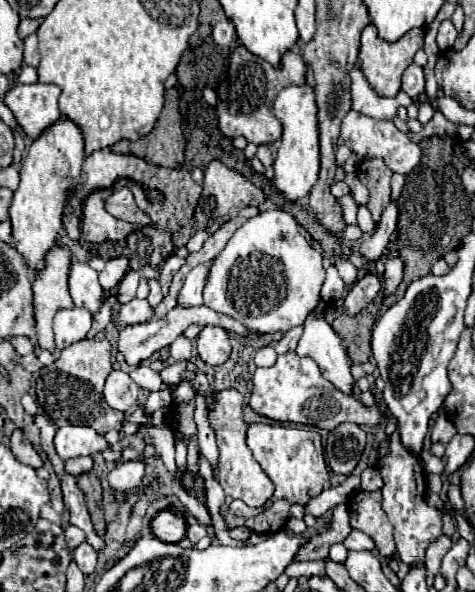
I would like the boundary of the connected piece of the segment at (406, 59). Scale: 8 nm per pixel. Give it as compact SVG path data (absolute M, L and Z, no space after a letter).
M366 25L362 31L362 39L360 39L360 69L364 73L364 77L368 79L368 83L376 89L378 95L384 97L394 97L400 91L400 77L404 73L404 69L412 63L412 57L418 49L422 49L424 43L424 31L422 29L410 29L404 37L400 37L394 43L382 41L376 35L374 25Z

